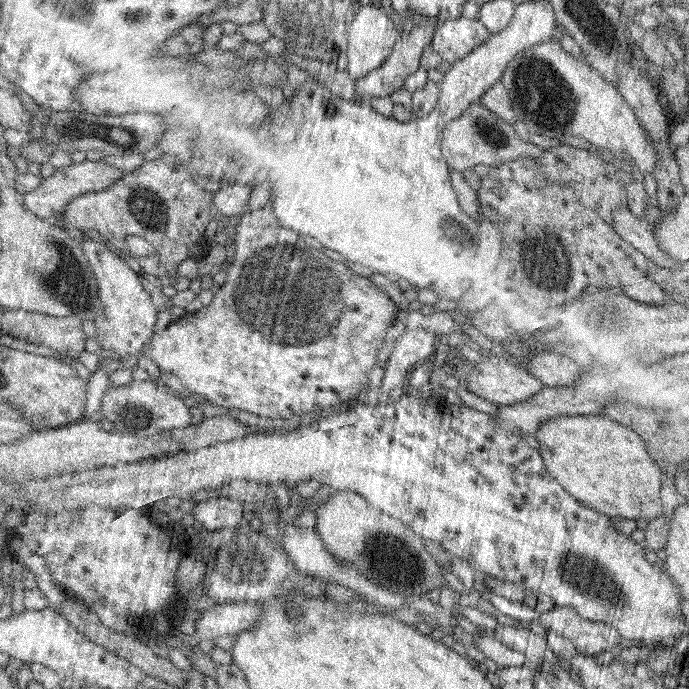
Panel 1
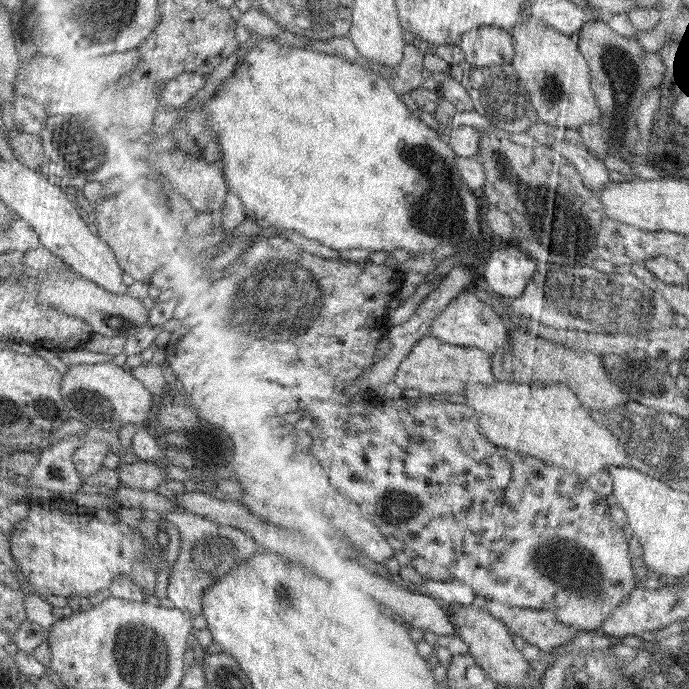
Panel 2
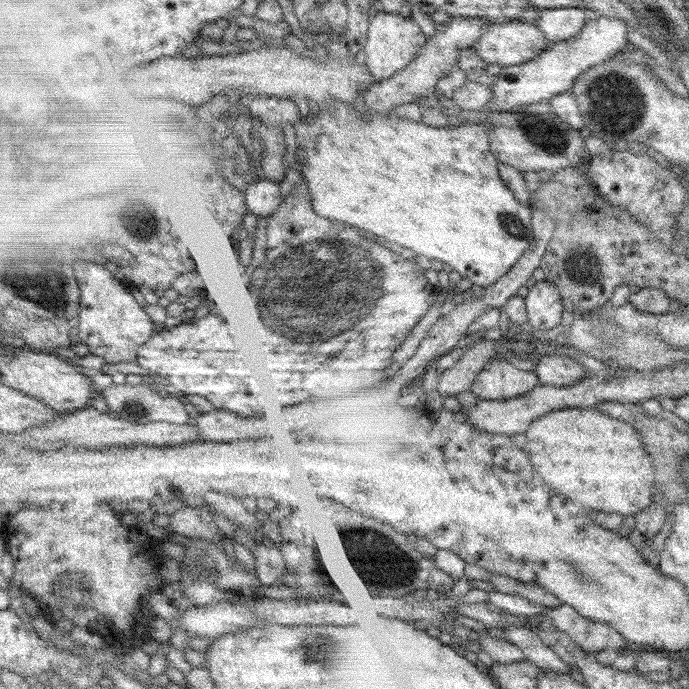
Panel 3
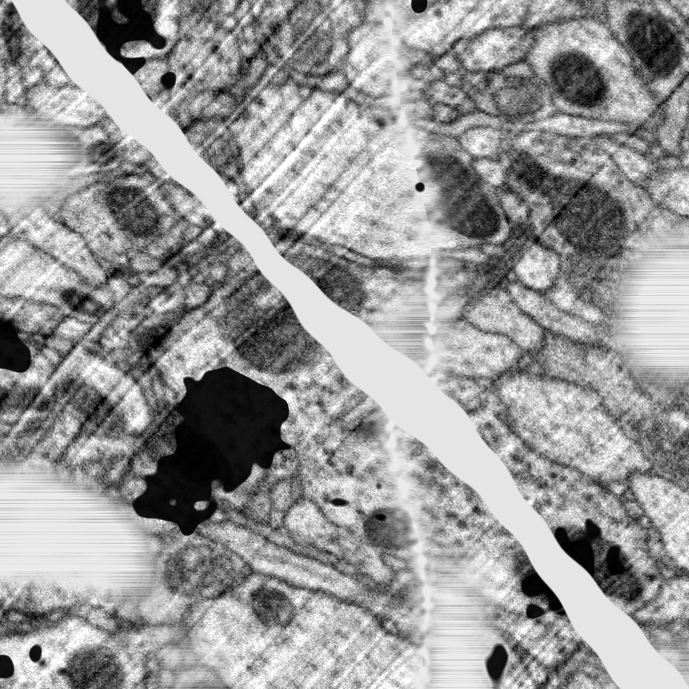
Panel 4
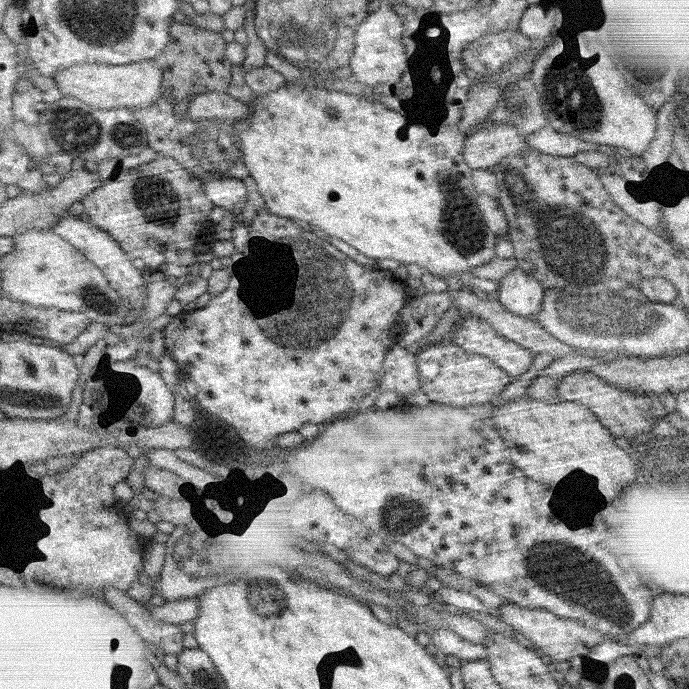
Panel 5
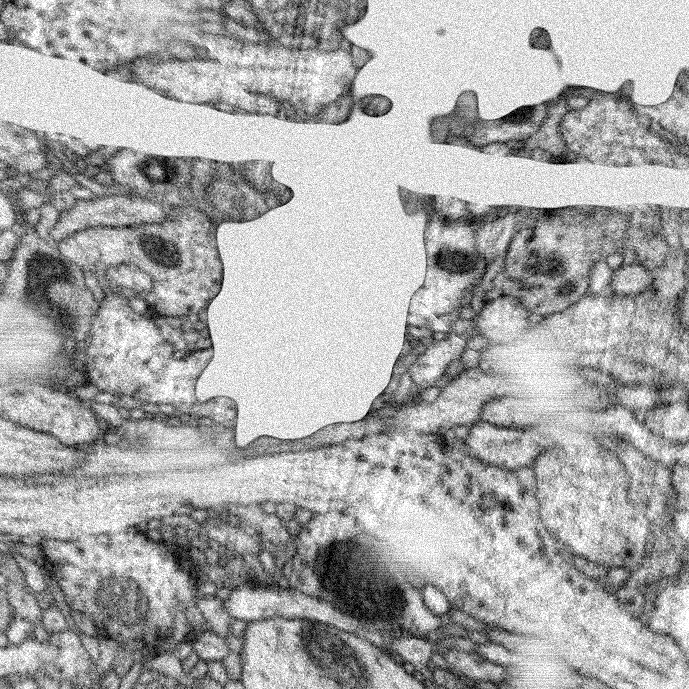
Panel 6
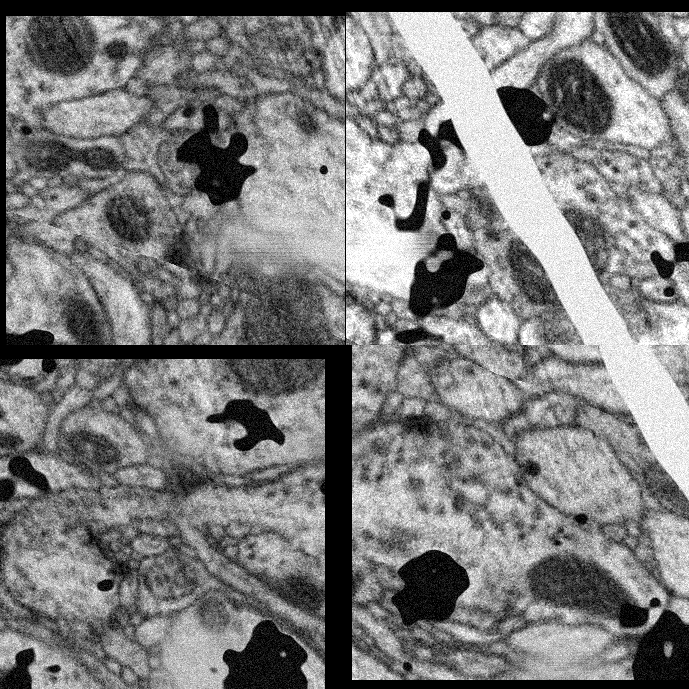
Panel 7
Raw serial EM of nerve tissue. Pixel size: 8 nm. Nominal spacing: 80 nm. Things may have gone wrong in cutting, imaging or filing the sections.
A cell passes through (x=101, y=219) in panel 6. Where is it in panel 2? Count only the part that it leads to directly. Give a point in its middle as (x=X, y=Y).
(x=22, y=236)

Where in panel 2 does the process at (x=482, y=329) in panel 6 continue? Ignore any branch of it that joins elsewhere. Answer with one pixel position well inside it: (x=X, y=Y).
(x=506, y=270)

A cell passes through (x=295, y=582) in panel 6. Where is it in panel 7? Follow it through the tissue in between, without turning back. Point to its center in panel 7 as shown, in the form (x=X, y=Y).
(x=261, y=553)

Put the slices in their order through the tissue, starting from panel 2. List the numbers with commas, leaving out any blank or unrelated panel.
2, 4, 5, 7, 1, 3, 6

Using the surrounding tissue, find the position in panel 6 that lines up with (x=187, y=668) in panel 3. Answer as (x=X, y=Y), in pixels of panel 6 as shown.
(x=218, y=653)

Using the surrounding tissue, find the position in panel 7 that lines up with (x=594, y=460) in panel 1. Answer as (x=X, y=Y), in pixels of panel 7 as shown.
(x=575, y=473)

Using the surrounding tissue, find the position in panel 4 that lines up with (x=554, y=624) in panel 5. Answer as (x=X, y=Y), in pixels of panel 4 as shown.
(x=539, y=628)

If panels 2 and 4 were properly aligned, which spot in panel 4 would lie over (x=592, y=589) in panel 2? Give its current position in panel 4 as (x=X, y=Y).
(x=614, y=580)

